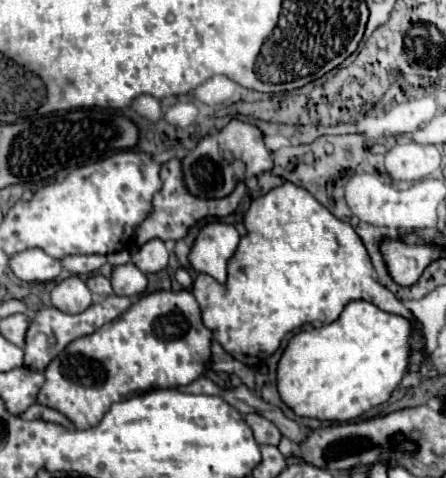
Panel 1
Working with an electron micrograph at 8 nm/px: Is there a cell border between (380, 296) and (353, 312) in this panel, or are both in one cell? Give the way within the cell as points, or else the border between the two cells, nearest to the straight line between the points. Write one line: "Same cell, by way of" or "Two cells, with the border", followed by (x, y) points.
Two cells, with the border (310, 326), (333, 323), (342, 314), (344, 307), (348, 303), (364, 300), (373, 303), (382, 311), (401, 315), (408, 319), (411, 323), (409, 343)

